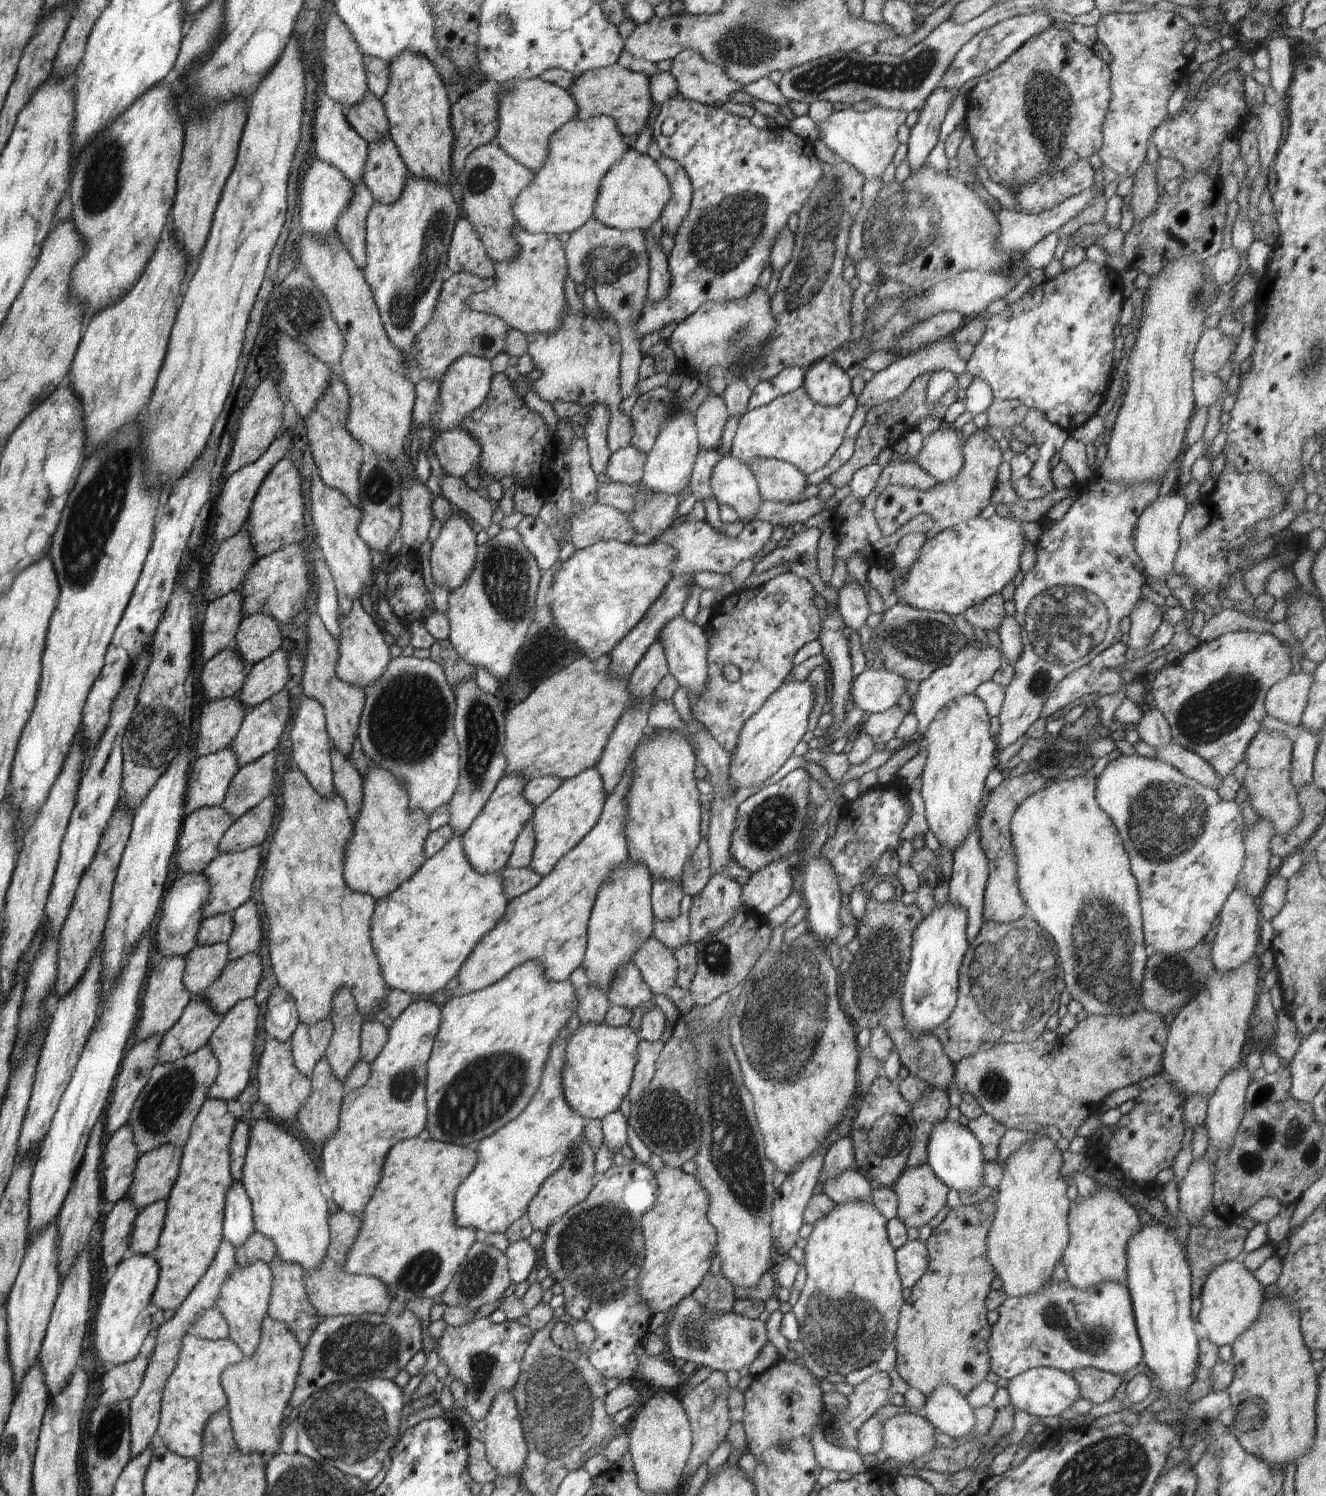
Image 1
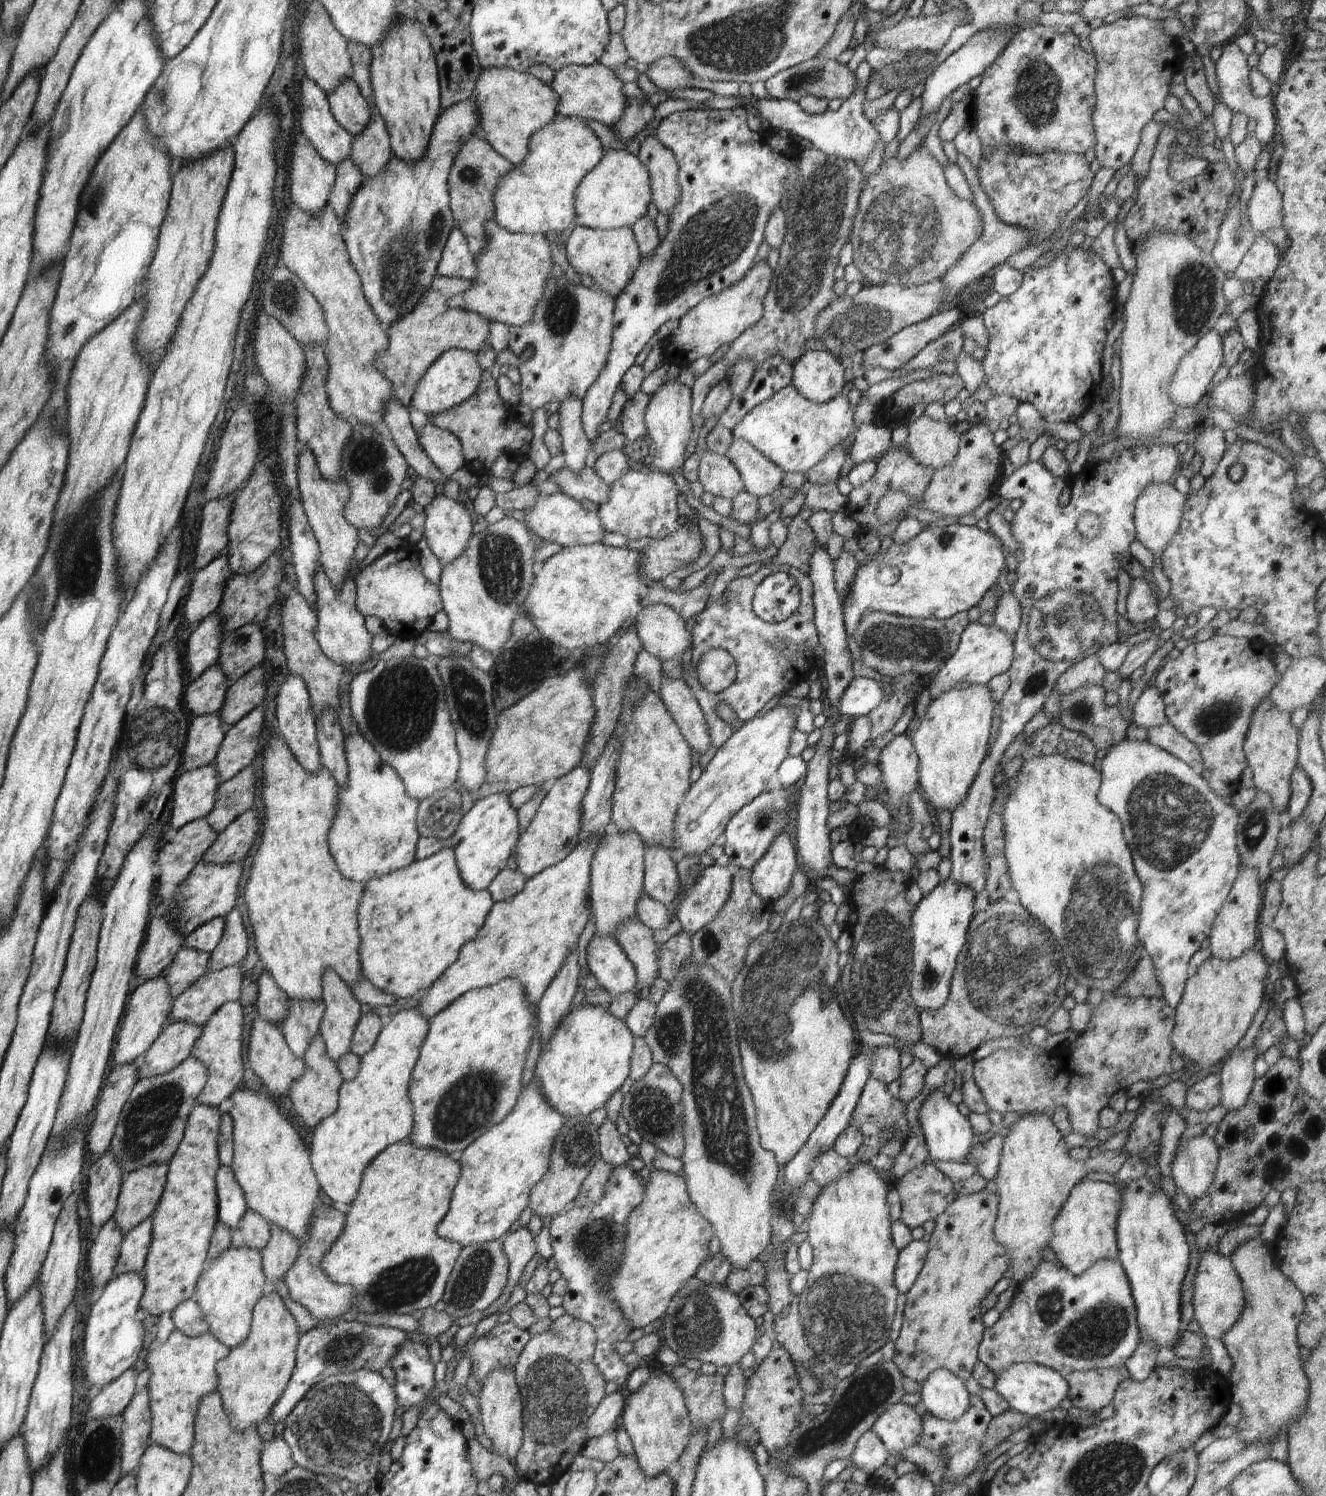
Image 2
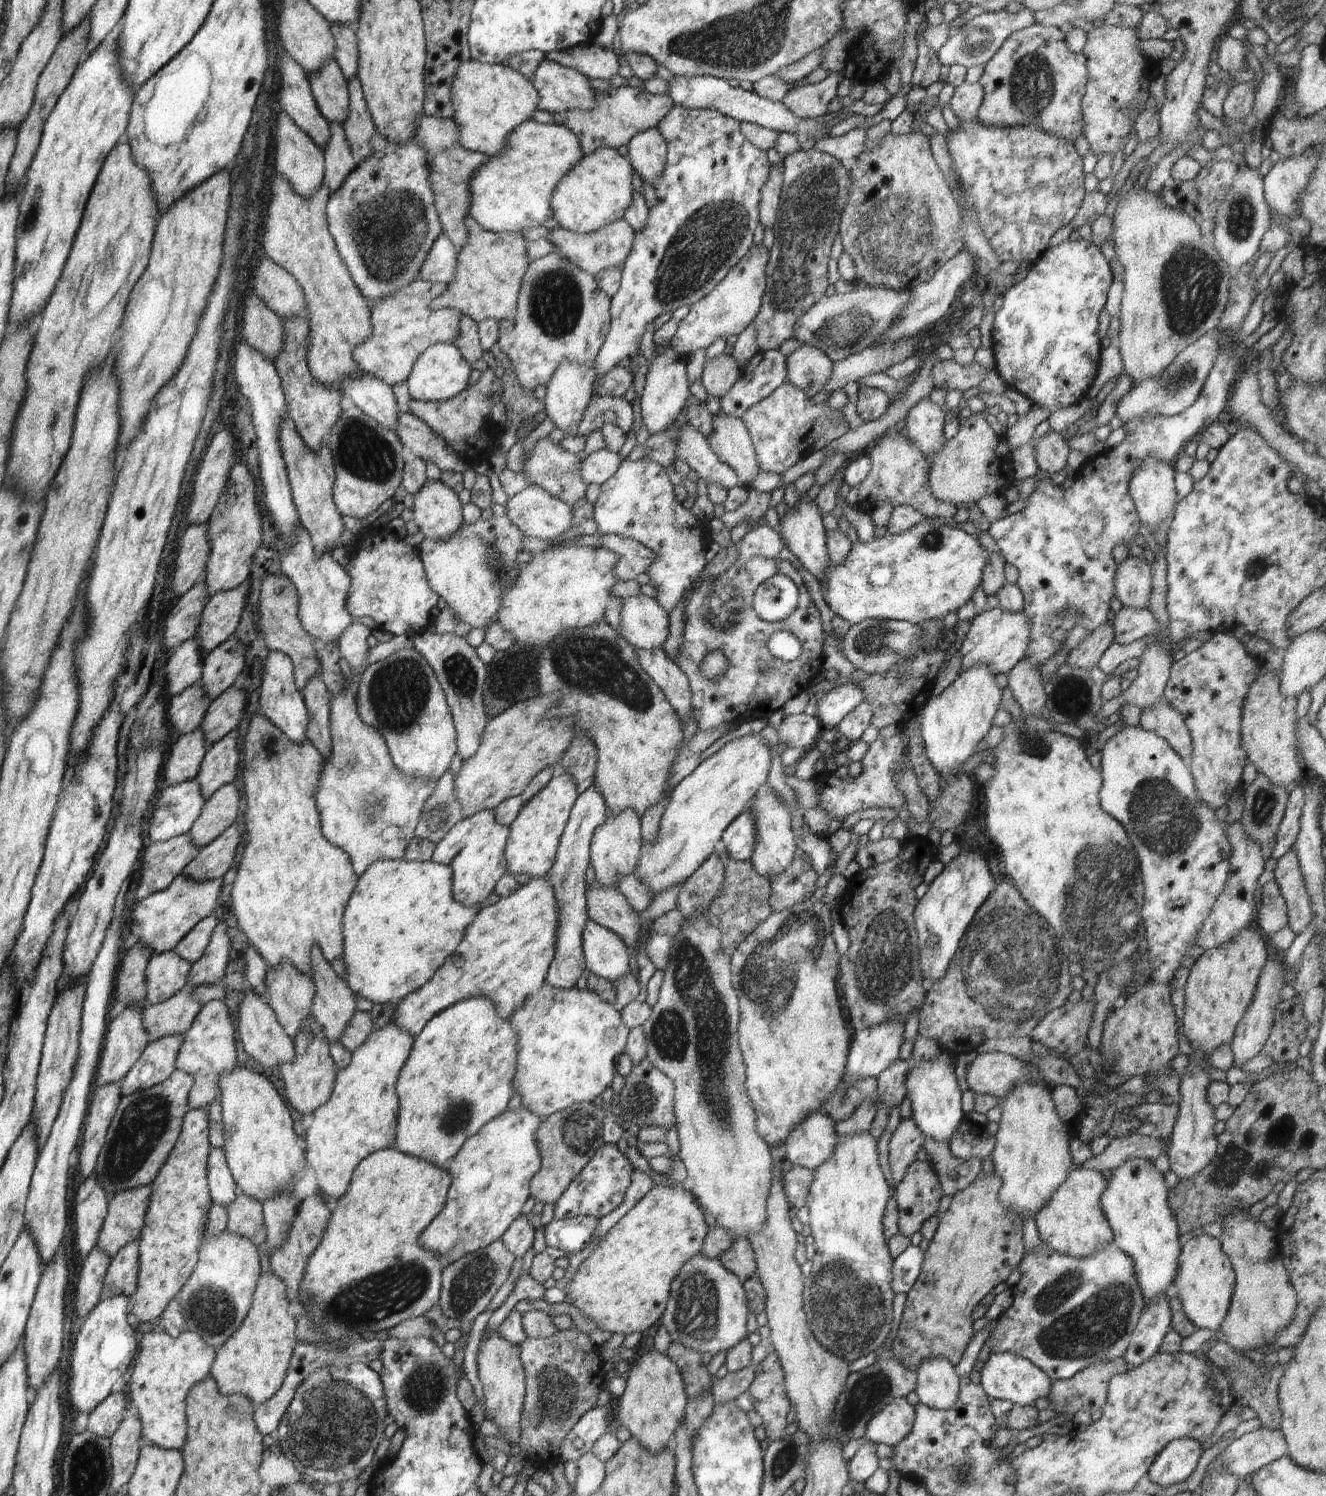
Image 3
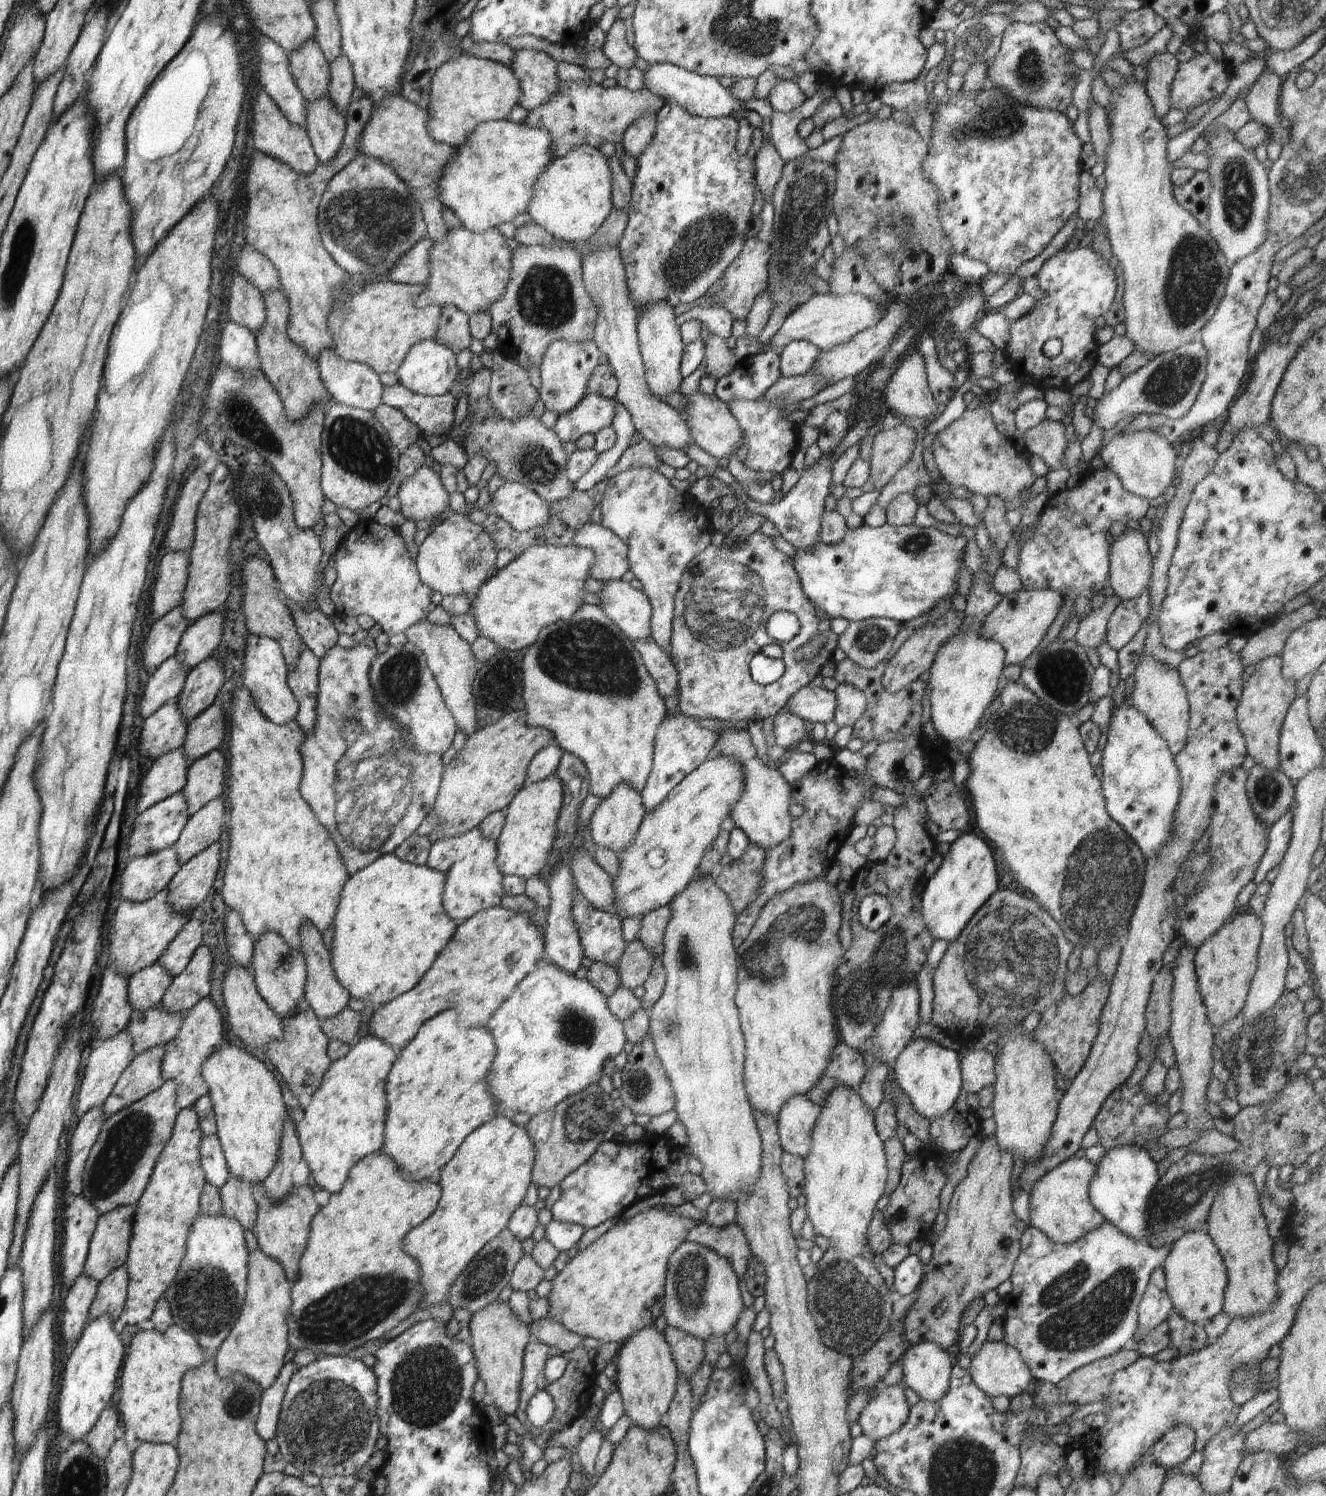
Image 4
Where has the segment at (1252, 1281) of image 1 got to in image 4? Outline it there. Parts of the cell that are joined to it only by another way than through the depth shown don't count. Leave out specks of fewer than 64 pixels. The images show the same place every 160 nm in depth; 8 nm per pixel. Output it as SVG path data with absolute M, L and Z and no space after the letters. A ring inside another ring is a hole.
M1188 1231L1173 1244L1166 1255L1163 1271L1173 1310L1186 1320L1210 1320L1223 1310L1224 1291L1228 1284L1227 1268L1212 1237L1202 1231Z

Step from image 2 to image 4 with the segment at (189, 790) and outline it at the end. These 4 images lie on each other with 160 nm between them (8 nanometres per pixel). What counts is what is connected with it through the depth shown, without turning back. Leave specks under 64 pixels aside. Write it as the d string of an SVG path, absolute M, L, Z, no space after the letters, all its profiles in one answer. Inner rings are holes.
M182 791L141 812L135 818L128 838L129 847L125 852L128 860L171 847L189 816Z

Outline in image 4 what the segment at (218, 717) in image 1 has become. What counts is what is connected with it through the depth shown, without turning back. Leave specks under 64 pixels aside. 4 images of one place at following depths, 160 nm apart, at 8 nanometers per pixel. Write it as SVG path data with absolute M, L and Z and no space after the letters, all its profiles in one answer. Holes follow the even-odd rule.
M182 747L160 755L139 782L134 812L139 815L182 791L190 764Z

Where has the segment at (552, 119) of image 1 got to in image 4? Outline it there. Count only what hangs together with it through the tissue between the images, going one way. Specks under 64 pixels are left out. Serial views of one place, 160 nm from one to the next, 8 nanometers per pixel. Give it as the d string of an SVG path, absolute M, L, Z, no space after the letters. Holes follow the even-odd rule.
M464 52L448 59L434 71L429 89L428 136L454 148L458 148L478 124L506 118L521 95L518 79L508 65Z

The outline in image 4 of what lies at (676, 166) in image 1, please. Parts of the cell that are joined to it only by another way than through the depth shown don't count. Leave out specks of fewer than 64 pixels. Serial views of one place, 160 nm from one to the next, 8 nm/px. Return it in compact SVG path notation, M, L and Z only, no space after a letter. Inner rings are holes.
M646 113L631 122L621 138L624 143L624 151L634 156L636 161L638 156L647 149L655 133L655 115L654 113Z

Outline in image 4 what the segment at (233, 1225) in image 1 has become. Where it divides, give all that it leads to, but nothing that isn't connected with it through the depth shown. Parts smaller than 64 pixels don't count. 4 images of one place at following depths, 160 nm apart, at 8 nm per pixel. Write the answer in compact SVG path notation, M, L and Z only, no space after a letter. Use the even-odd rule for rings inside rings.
M205 1135L200 1145L201 1165L209 1183L222 1188L232 1174L217 1135Z

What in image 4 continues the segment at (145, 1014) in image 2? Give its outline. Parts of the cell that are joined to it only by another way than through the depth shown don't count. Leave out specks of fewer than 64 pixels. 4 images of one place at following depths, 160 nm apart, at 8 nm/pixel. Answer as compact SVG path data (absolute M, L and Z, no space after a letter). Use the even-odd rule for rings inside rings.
M126 1029L111 1039L100 1040L97 1043L87 1058L87 1069L84 1070L84 1079L80 1090L78 1090L76 1108L70 1112L74 1122L80 1122L81 1116L84 1116L91 1108L101 1107L108 1096L112 1094L120 1075L135 1057L132 1045Z

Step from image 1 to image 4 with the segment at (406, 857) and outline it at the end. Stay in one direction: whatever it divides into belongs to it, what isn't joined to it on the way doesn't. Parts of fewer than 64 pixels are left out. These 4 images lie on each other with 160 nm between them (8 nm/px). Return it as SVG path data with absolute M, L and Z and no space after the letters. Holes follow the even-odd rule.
M366 637L365 640L350 648L345 648L338 645L337 642L332 642L332 646L326 651L326 654L319 659L319 689L317 690L315 706L315 725L311 731L304 732L304 740L299 746L299 751L303 758L303 775L299 788L300 794L314 811L318 822L330 833L330 838L335 842L339 850L339 855L344 861L350 876L367 867L377 858L380 858L380 855L393 853L403 840L406 840L406 838L412 836L417 831L417 828L422 824L422 821L434 806L444 767L439 754L426 754L417 751L413 745L413 736L406 729L401 728L401 724L398 721L391 719L376 702L369 672L371 664L377 655L376 643L370 637Z

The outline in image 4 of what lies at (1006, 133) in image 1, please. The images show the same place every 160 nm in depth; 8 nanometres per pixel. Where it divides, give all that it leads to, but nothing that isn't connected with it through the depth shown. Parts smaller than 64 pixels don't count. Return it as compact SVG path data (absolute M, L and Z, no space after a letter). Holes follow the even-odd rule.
M1012 21L1002 35L1001 45L987 75L995 87L1000 87L1017 103L1048 107L1064 113L1072 102L1072 93L1079 69L1072 64L1073 51L1056 38L1055 30L1046 22L1021 23Z

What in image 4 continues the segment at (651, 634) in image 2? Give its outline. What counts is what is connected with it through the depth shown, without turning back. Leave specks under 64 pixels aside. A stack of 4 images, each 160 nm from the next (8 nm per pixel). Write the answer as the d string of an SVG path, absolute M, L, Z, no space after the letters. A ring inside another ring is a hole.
M612 579L604 581L597 595L600 600L598 606L630 641L651 636L652 605L643 591L622 579Z

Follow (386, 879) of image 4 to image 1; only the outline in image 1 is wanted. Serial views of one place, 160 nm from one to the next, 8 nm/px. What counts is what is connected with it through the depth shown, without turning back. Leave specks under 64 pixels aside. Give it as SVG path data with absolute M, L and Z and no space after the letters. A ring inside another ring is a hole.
M453 833L449 841L400 886L376 900L376 910L370 922L370 938L384 982L390 989L404 990L411 995L432 994L454 984L459 968L478 942L504 916L508 899L503 893L503 881L498 873L478 874L465 857L461 836Z

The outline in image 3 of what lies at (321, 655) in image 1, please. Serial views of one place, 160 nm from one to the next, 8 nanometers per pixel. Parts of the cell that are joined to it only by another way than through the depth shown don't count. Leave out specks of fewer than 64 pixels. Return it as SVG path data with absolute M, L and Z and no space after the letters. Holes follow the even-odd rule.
M269 574L264 577L259 594L260 622L270 651L280 651L287 654L294 665L296 688L302 692L311 676L319 672L319 660L312 636L304 630L298 618L299 598L296 587L286 575Z

